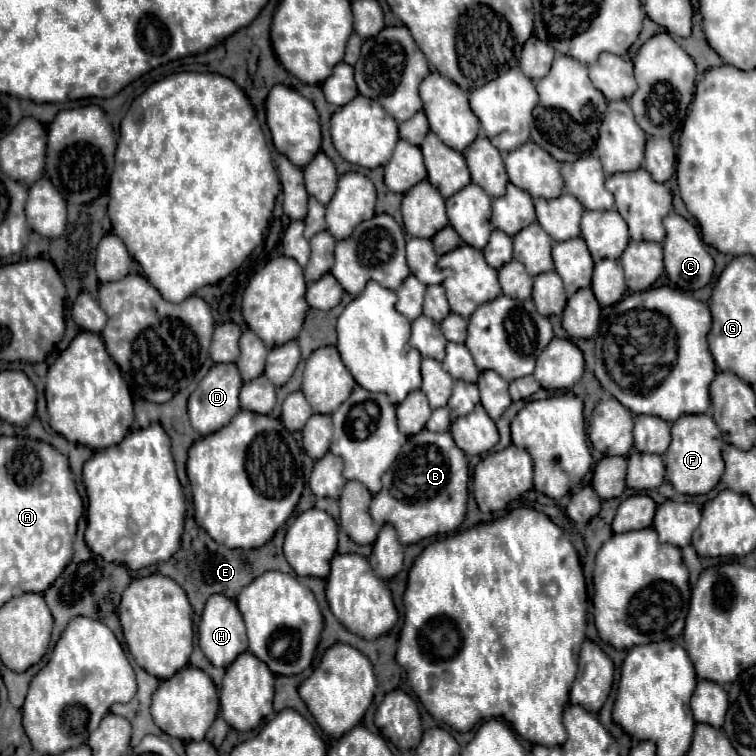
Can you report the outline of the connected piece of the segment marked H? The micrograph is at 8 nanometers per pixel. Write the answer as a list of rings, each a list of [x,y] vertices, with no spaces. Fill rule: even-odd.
[[[212,594],[204,606],[204,612],[198,622],[198,642],[206,658],[214,666],[228,666],[242,650],[248,650],[246,646],[246,628],[242,622],[242,614],[234,600],[226,598],[224,594]]]

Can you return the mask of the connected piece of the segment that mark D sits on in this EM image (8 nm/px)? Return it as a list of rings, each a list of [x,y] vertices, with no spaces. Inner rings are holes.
[[[214,364],[188,398],[188,416],[192,428],[198,430],[202,436],[206,436],[226,426],[226,422],[230,422],[230,418],[234,418],[234,414],[240,410],[240,402],[238,402],[240,386],[242,386],[242,378],[234,364]]]

